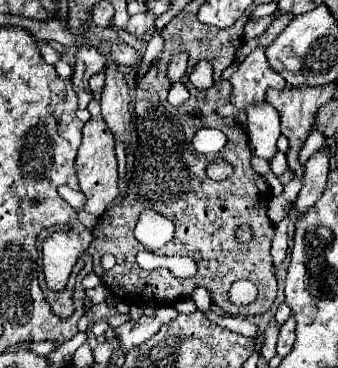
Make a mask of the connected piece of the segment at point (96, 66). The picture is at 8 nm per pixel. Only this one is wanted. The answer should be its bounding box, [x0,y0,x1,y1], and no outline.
[72,47,106,109]

